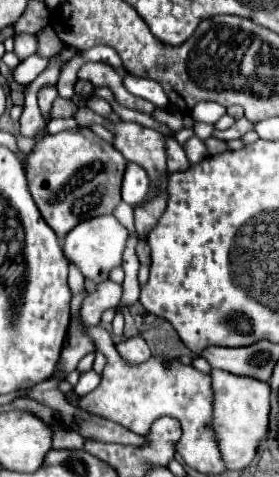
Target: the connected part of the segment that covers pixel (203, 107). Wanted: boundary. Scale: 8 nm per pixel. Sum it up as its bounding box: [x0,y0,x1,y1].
[194,102,226,124]

